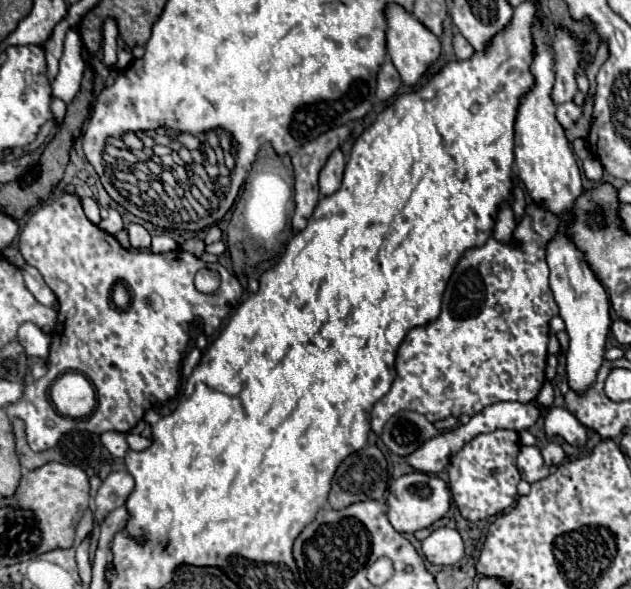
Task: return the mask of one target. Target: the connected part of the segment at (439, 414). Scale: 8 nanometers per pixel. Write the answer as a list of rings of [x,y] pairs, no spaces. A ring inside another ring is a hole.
[[[527,201],[525,219],[519,221],[515,229],[519,247],[497,243],[491,237],[485,245],[465,251],[443,293],[441,315],[425,327],[415,327],[403,339],[395,359],[395,381],[389,393],[377,401],[371,411],[373,433],[381,435],[387,419],[401,409],[417,411],[435,423],[447,417],[459,417],[463,413],[477,415],[487,405],[499,401],[529,403],[537,397],[545,381],[549,319],[559,313],[559,307],[549,289],[545,243],[551,239],[561,219],[563,217],[549,215],[549,211],[543,207]]]

